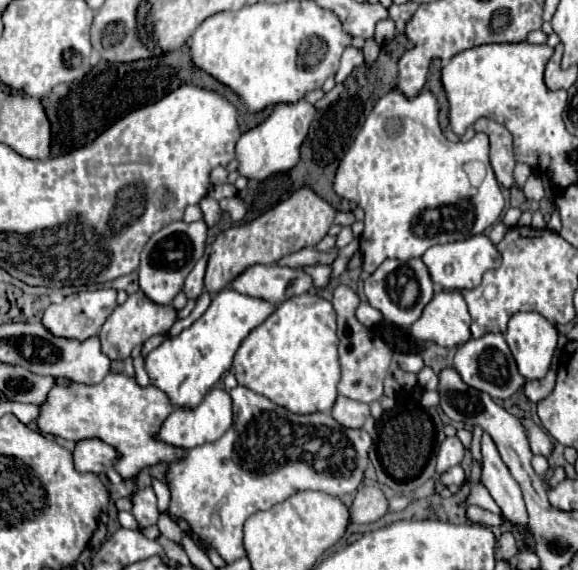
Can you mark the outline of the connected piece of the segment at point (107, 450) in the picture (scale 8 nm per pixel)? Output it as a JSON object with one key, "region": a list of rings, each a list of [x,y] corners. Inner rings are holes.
{"region":[[[81,439],[73,449],[73,463],[79,473],[107,473],[111,483],[121,483],[123,479],[111,467],[115,457],[119,453],[101,439]]]}

